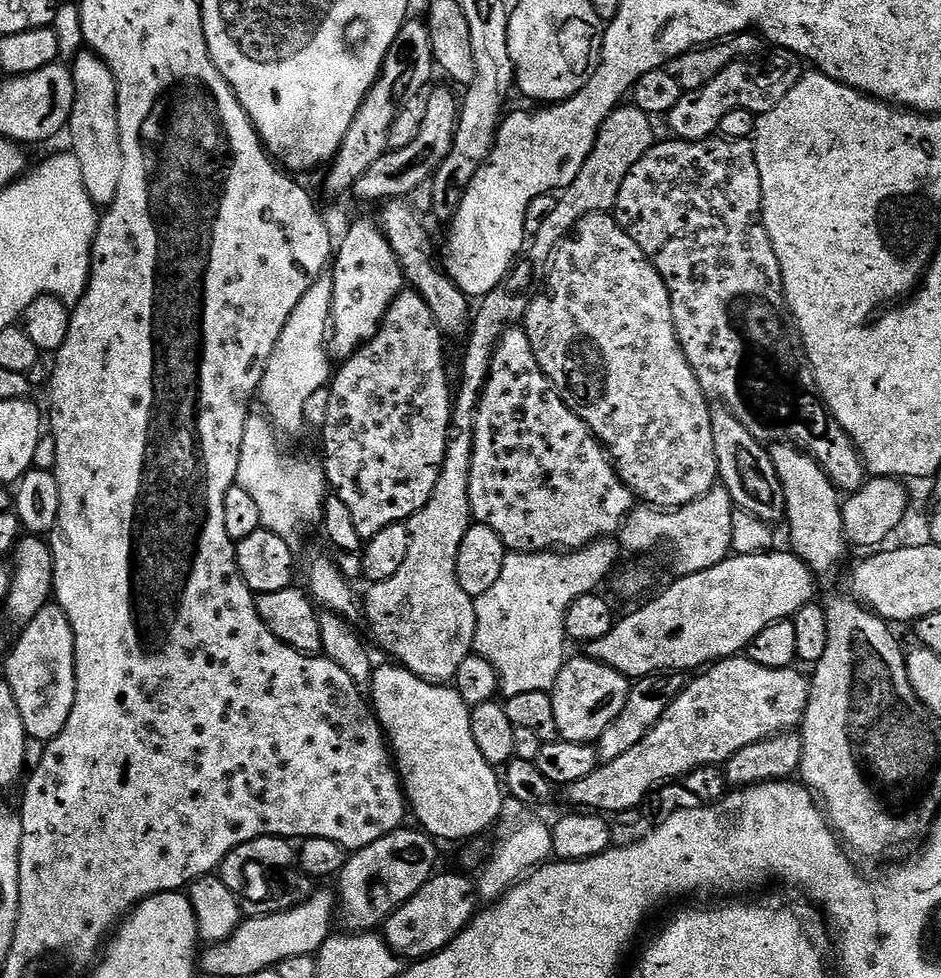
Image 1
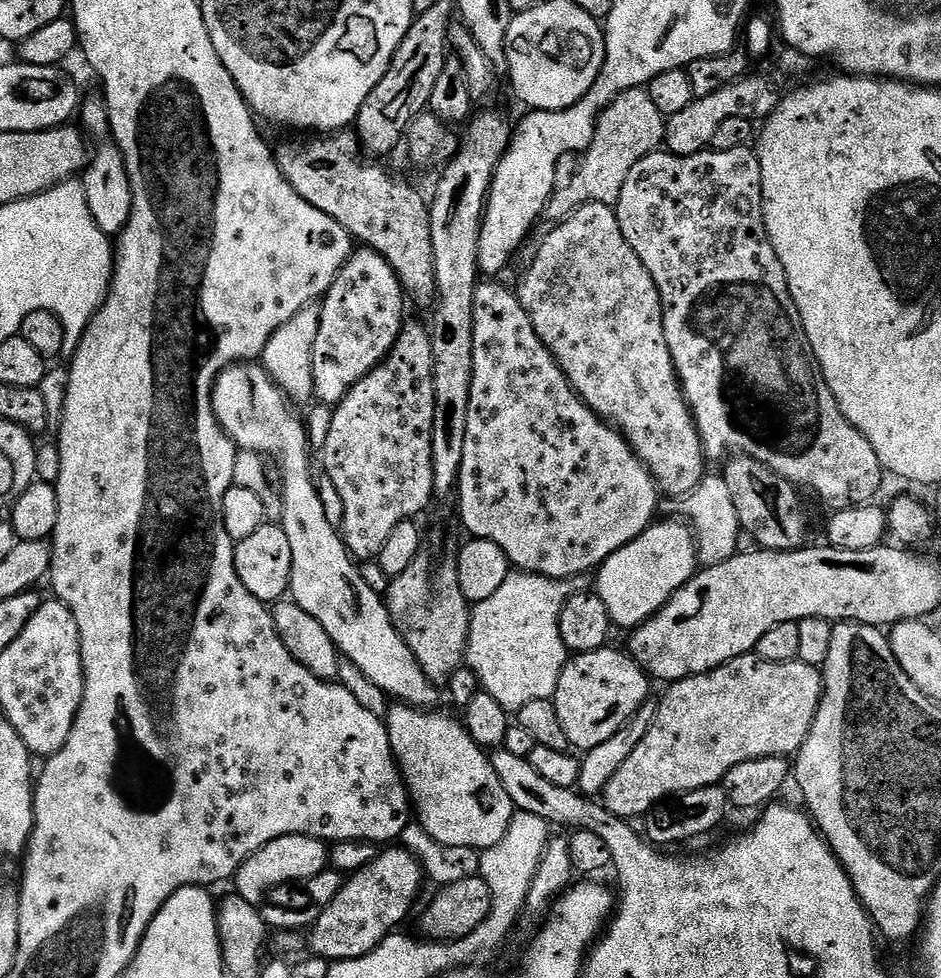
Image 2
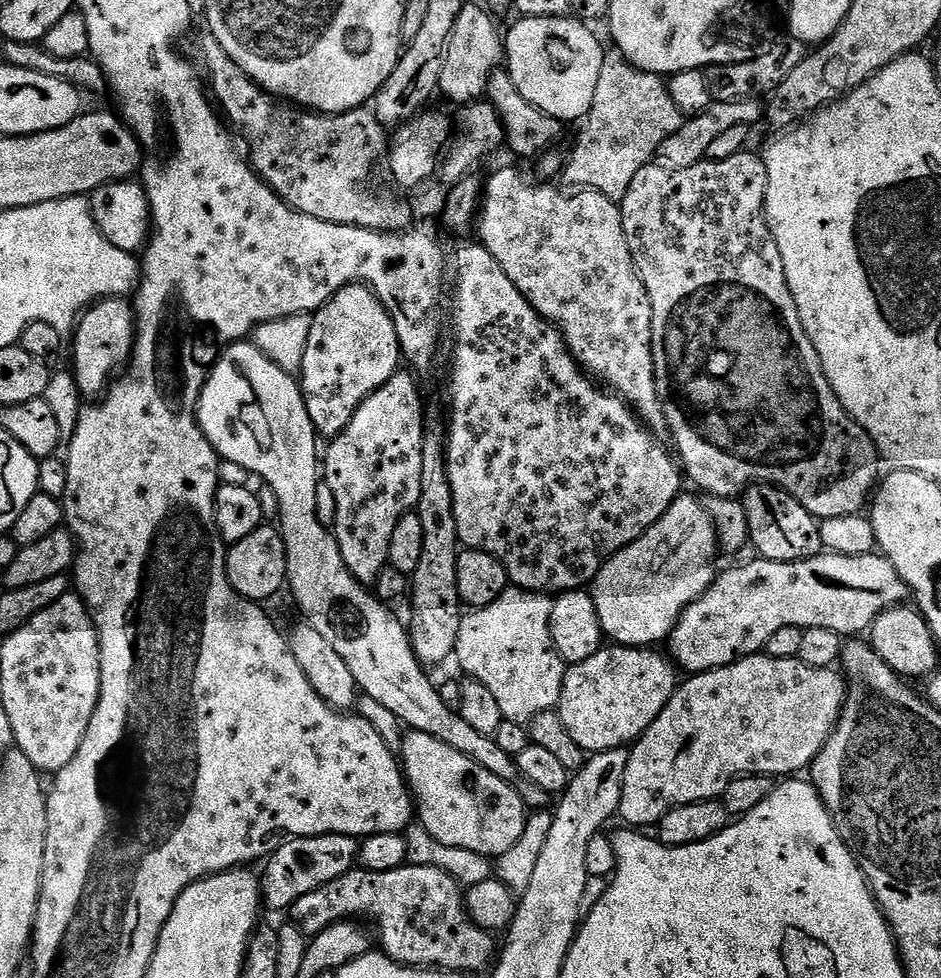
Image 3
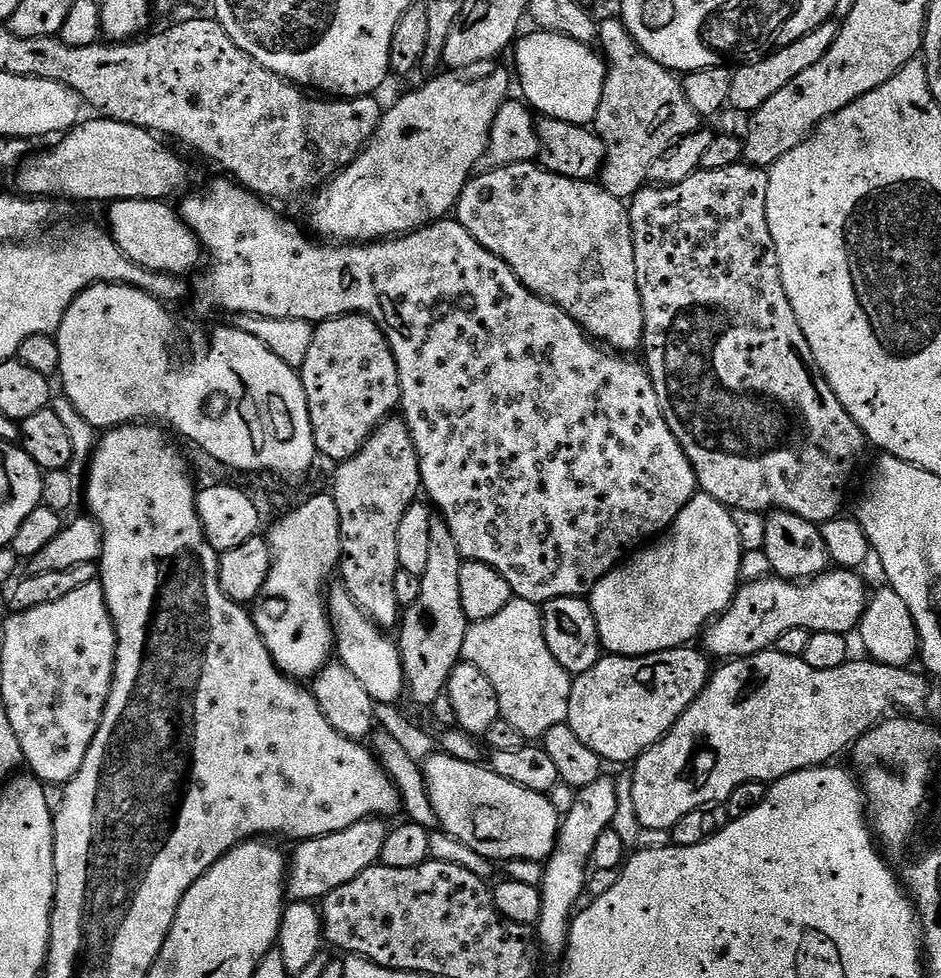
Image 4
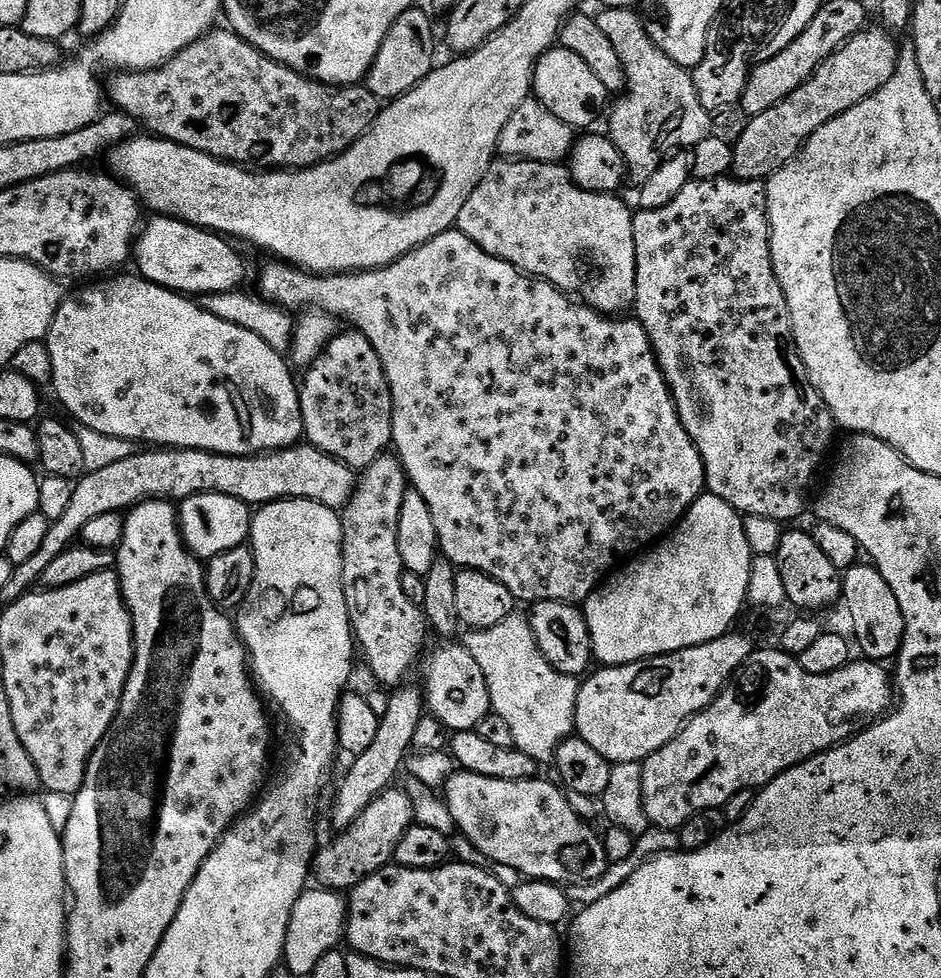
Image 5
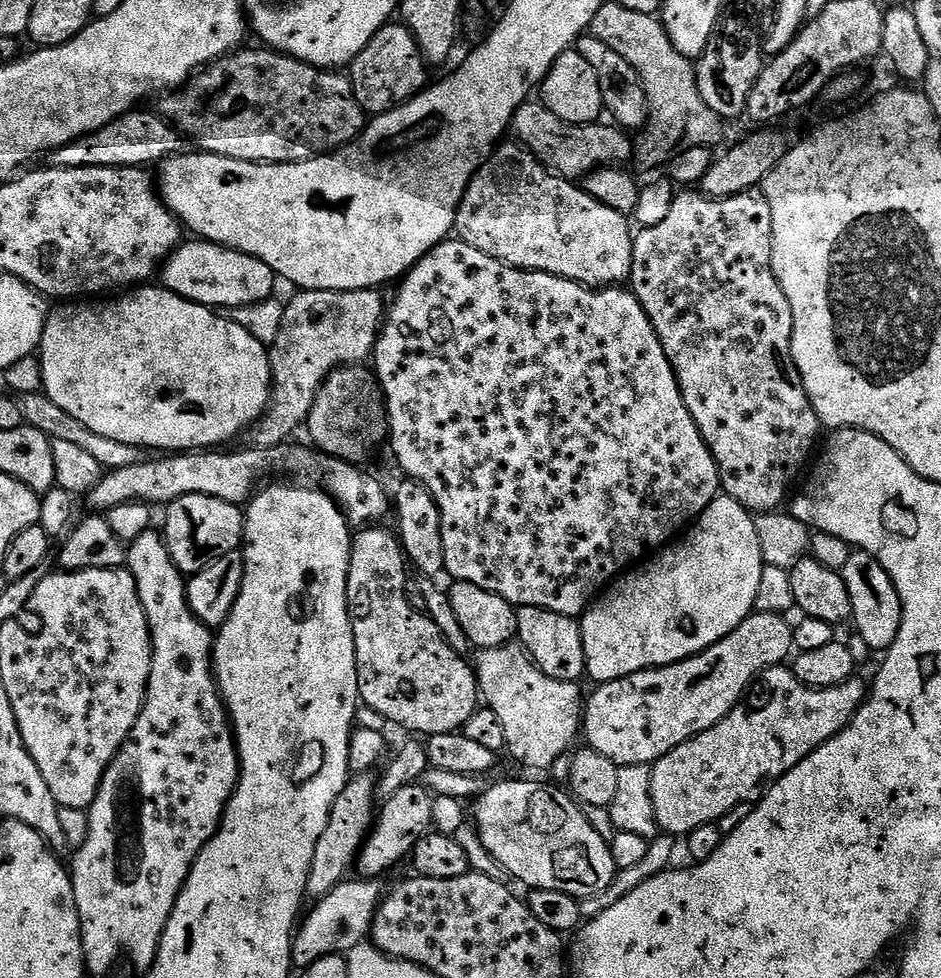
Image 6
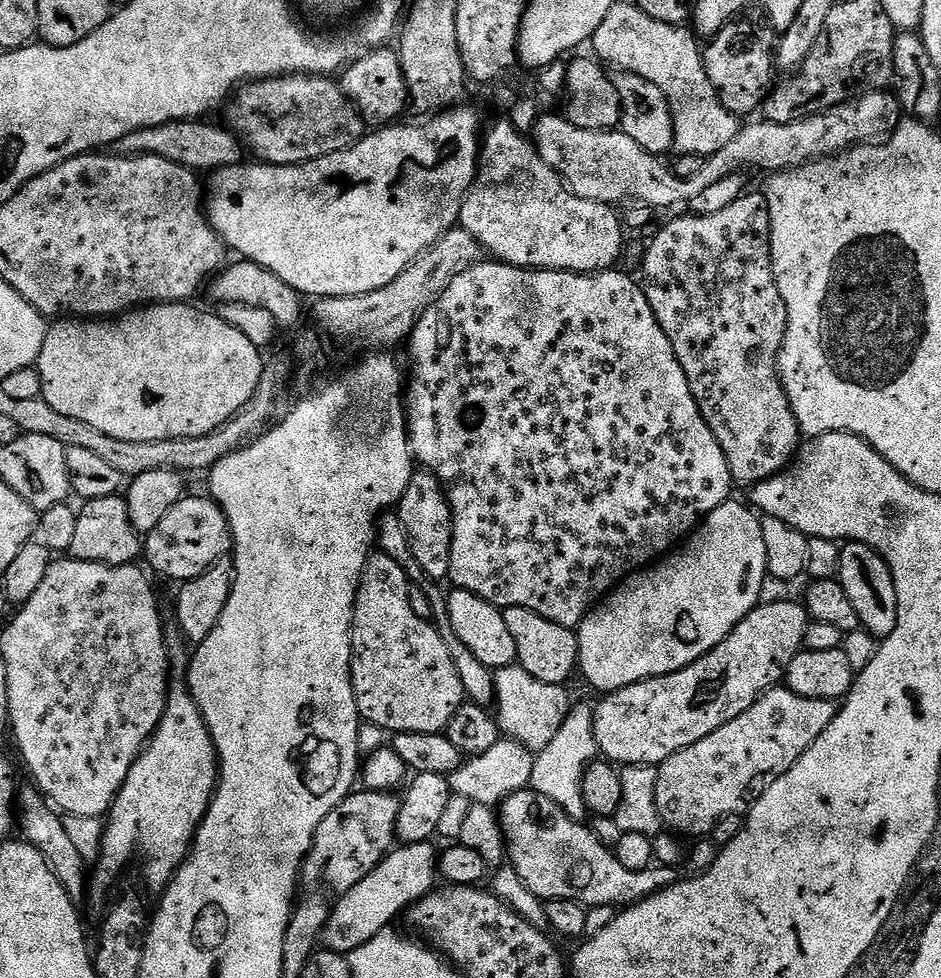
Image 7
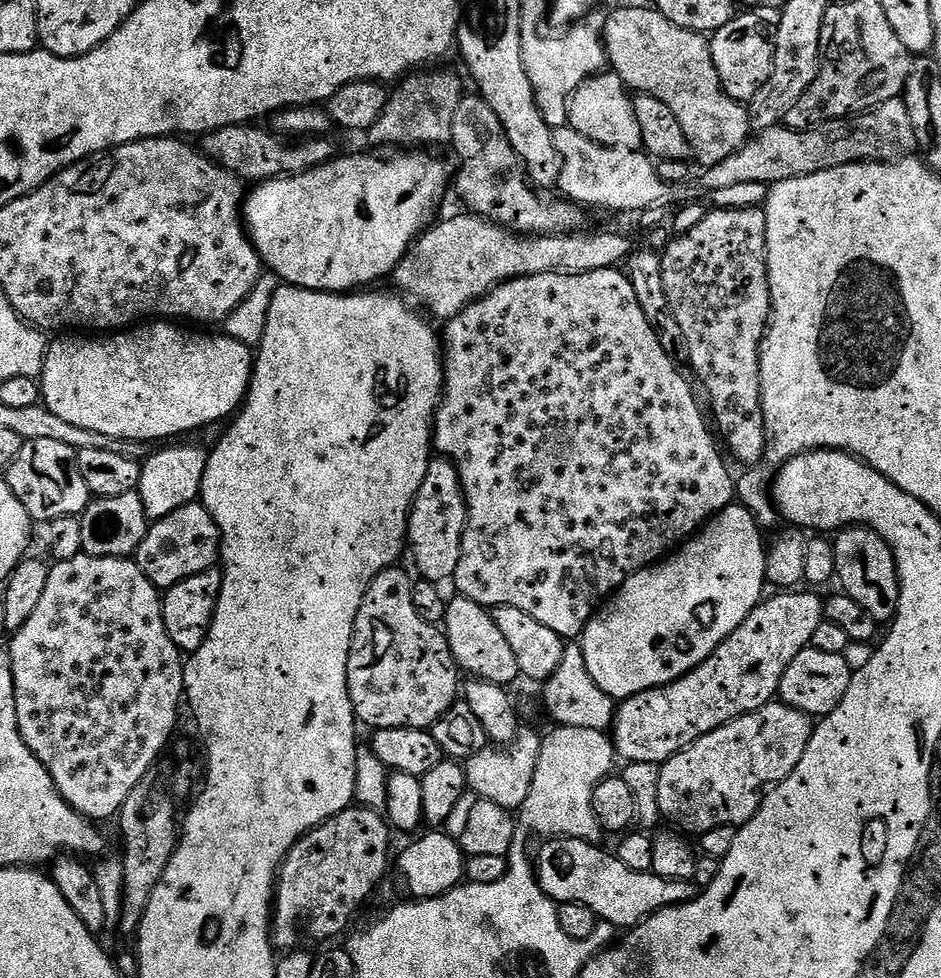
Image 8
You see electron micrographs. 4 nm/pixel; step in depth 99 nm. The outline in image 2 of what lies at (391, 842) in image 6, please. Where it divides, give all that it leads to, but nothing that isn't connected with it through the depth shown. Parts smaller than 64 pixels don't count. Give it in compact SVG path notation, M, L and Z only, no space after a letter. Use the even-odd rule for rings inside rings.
M290 834L282 838L274 838L274 842L266 842L262 850L250 854L246 862L240 864L234 877L235 895L246 898L246 902L257 906L263 905L269 898L268 892L280 888L283 884L307 882L312 877L322 874L330 864L330 848L325 841L313 836Z

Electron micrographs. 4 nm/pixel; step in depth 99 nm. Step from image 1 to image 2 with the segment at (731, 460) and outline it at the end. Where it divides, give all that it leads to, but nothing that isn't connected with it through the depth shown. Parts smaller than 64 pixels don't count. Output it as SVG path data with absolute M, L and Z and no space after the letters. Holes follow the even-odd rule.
M733 455L724 466L722 475L734 498L734 507L738 509L743 535L747 539L749 536L756 543L753 545L765 552L797 552L799 548L805 547L808 518L804 514L801 493L796 485L783 480L774 470L749 456Z

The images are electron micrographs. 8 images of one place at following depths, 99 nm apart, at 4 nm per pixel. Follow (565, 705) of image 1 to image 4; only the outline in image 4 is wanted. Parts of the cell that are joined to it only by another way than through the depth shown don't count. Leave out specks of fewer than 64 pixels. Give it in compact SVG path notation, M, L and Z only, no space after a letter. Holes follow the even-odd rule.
M685 646L682 648L671 648L670 650L662 650L654 654L646 654L645 656L614 656L611 654L601 655L600 661L593 668L586 670L582 675L575 677L572 681L572 689L570 690L570 706L568 707L567 723L574 730L574 734L578 736L586 744L590 746L590 750L594 750L594 754L600 756L601 761L612 764L628 764L631 765L645 752L650 746L654 746L665 734L674 726L674 722L678 722L678 718L682 713L691 706L694 698L698 698L698 694L708 684L710 675L709 657L703 651L697 650L695 647Z

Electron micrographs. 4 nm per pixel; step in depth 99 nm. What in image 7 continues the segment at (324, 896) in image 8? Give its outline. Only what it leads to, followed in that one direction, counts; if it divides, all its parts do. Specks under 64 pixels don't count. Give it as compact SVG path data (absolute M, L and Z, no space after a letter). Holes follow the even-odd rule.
M353 790L348 793L318 826L312 840L312 848L304 859L302 876L305 881L316 884L321 880L329 884L336 894L350 891L379 866L384 857L397 843L396 823L402 803L399 795L392 792L369 792Z

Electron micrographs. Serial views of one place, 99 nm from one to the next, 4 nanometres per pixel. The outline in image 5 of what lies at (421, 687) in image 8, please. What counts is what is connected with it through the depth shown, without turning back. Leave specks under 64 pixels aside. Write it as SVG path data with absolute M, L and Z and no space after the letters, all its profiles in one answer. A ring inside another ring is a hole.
M395 455L380 456L369 468L359 473L356 488L348 505L342 510L344 541L342 542L342 558L344 559L344 593L348 617L352 623L352 635L358 645L358 652L364 655L372 676L377 685L400 686L408 676L408 667L420 656L420 635L426 632L426 617L419 607L407 601L402 592L404 563L402 554L398 554L398 518L402 510L402 498L410 491L404 467ZM459 643L440 648L429 658L422 691L426 697L427 711L452 734L475 730L482 718L492 712L486 674L482 674L482 666L478 666L478 662L474 662L471 654Z

